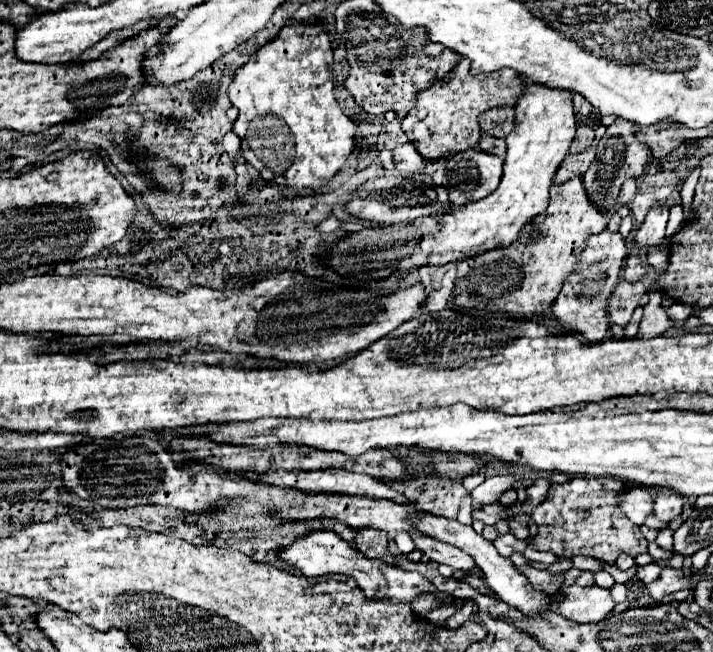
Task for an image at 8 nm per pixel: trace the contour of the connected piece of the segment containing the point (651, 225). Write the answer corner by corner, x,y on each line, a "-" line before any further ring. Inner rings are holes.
653,206
645,218
645,222
635,232
635,242
639,248
651,250
661,246
665,240
665,224
669,220
669,208

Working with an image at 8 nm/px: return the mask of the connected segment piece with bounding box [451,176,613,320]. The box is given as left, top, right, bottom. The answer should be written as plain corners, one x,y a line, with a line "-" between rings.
579,176
561,186
553,184
549,208
541,216
543,230
539,230
539,238
535,238
535,242
527,242
527,246
517,244
515,248
511,244
457,264
457,278
451,296
457,312
469,316
509,312
519,320
545,314
555,302
563,286
563,278
571,272
571,266
575,266
575,254
579,254
583,242
591,234
599,234
603,228
607,228
611,216
613,210
593,210
591,202
587,202
587,192
583,190
583,180

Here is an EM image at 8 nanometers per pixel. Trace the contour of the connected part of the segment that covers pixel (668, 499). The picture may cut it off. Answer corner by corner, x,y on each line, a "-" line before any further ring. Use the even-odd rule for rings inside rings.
669,490
659,492
655,496
655,514
657,514
657,518
671,522
673,518
677,518
681,514
683,504
685,504
685,498
681,494
675,494

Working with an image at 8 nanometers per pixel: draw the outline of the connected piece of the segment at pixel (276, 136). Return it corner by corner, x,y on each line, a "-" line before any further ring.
287,24
287,26
283,26
275,40
265,44
255,54
255,58
251,58
245,66
241,66
235,72
235,78
233,78
233,82
229,86
229,98
231,98
233,106
239,110
239,118
237,118
235,126
233,126
233,132
241,138
243,156
255,170
259,170
259,174
261,174
261,178
265,182
275,182
275,184
281,184
281,186
287,186
287,188
321,188
323,184
327,184
341,170
347,156
355,150
357,124
341,112
341,108
339,108
339,104
335,100
335,92
333,92
333,50
331,50
329,36
323,32
321,24

